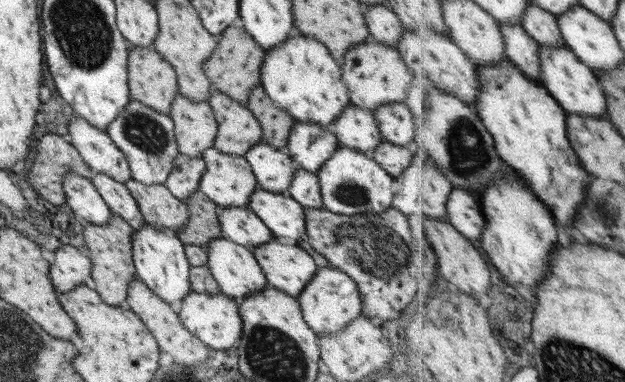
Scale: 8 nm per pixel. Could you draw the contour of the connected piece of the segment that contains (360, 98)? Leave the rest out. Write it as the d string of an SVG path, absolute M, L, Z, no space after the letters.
M369 35L364 43L350 47L348 55L344 55L344 59L340 63L340 71L342 71L340 78L346 86L349 101L353 105L371 112L384 103L411 102L412 98L408 93L408 87L410 87L412 73L406 67L397 48L378 45L370 37Z

